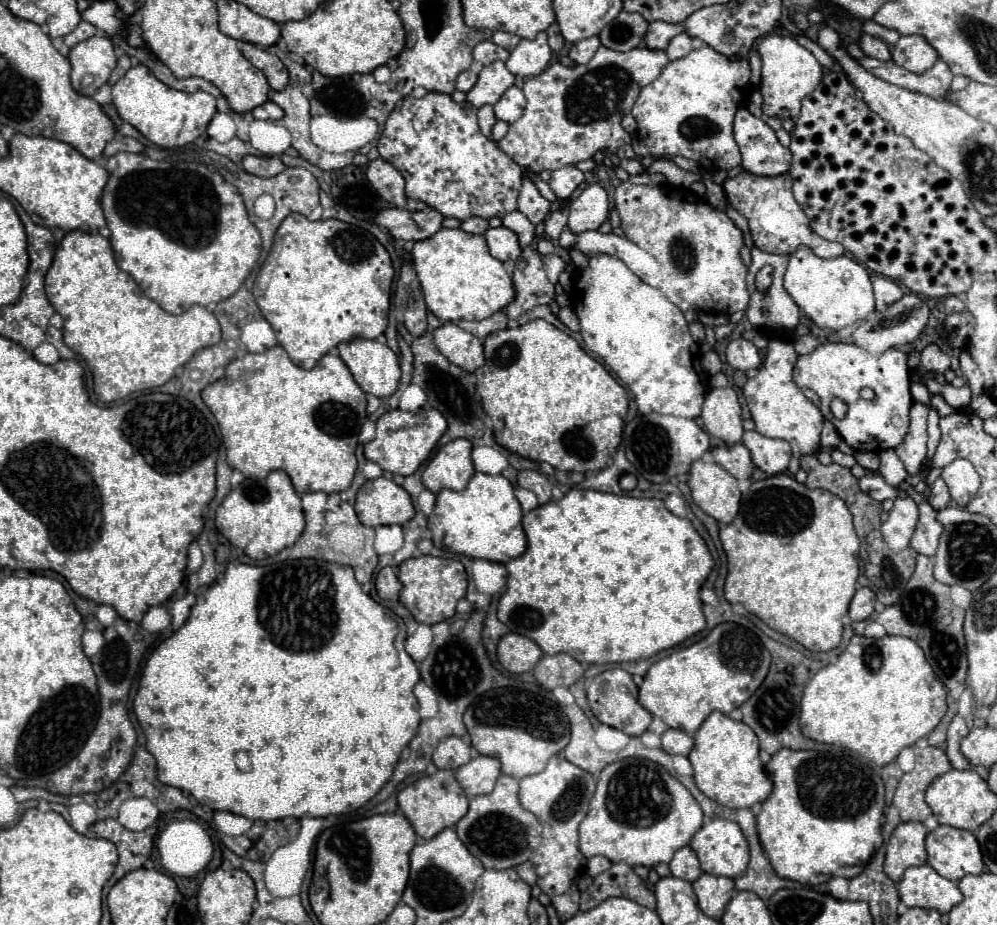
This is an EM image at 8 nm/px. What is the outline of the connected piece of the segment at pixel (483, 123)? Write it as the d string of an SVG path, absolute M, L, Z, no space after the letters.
M491 105L479 107L477 117L479 117L479 127L481 127L481 131L487 135L487 139L493 139L493 137L491 137L491 129L493 129L493 125L495 125L495 121L497 121L495 115L493 115L493 107L491 107Z

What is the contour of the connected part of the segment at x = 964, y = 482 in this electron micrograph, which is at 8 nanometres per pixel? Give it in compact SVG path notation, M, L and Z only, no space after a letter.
M955 459L947 467L943 467L941 479L947 483L953 501L961 507L965 507L979 489L979 475L975 467L965 459Z

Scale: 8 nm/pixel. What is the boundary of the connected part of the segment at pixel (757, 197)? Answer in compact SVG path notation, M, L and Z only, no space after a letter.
M741 171L737 177L727 179L723 183L723 191L725 191L729 203L743 217L747 217L749 229L751 229L751 237L753 237L753 243L755 243L757 249L769 251L769 253L777 253L777 255L791 255L799 245L805 245L815 255L825 257L825 259L841 257L845 253L841 243L825 241L809 227L807 215L803 213L803 209L793 199L791 175L789 173L777 175L777 177L759 177L759 175L753 175L749 171Z

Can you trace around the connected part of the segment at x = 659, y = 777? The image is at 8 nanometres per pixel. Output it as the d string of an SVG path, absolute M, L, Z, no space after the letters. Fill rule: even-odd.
M623 759L607 765L599 773L597 791L591 799L589 813L579 825L579 849L589 859L595 855L607 857L611 863L629 863L653 867L657 863L669 863L673 853L689 843L693 833L703 823L703 811L693 795L663 769L649 759Z

